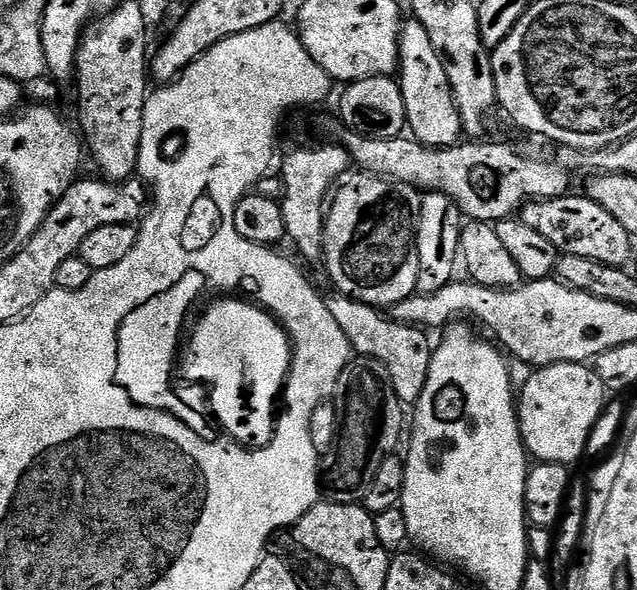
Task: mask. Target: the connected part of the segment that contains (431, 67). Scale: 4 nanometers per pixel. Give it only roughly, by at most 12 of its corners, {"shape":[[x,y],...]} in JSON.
{"shape":[[423,24],[402,25],[397,64],[408,133],[458,145],[461,117]]}

